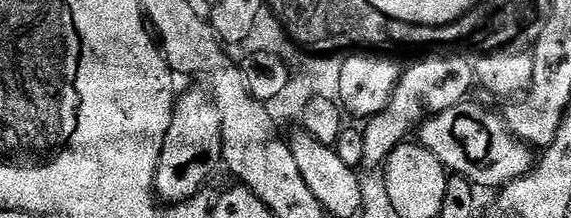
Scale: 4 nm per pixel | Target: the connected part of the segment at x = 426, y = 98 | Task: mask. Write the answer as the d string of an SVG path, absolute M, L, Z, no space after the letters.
M461 54L442 56L430 55L429 60L421 60L418 64L406 67L401 74L401 81L395 86L395 94L391 102L378 116L368 117L363 131L363 165L366 169L377 170L384 165L400 144L410 139L409 131L430 120L433 116L443 114L443 110L451 110L451 106L466 103L468 94L475 88L473 65Z

